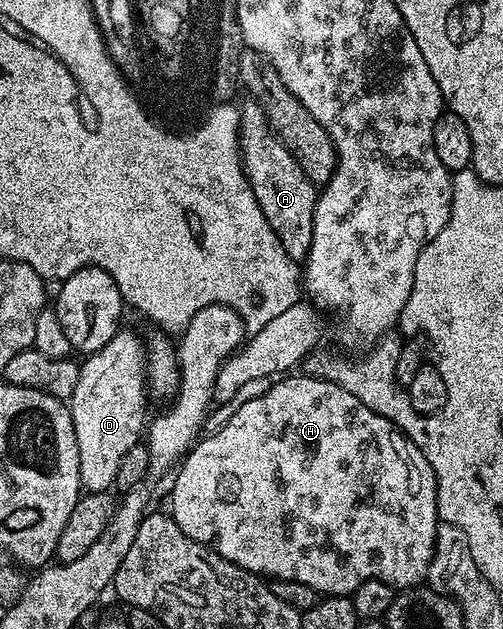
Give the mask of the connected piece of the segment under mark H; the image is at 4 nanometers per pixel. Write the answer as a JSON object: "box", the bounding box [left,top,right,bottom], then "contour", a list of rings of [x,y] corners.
{"box":[170,375,440,597],"contour":[[[284,375],[273,380],[273,385],[261,397],[252,397],[249,401],[241,400],[221,429],[214,430],[209,437],[201,436],[188,450],[174,473],[176,482],[172,485],[170,515],[186,536],[207,545],[230,563],[264,579],[294,579],[294,583],[306,583],[306,587],[314,587],[318,595],[347,597],[370,579],[378,579],[400,591],[419,586],[428,575],[436,542],[436,526],[440,521],[434,467],[430,467],[422,451],[418,451],[416,444],[401,429],[390,423],[390,419],[370,411],[370,407],[366,407],[366,403],[362,403],[358,395],[350,395],[350,391],[346,391],[341,385],[335,385],[333,381],[324,380],[323,377],[292,376],[296,375]]]}

